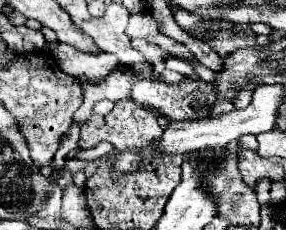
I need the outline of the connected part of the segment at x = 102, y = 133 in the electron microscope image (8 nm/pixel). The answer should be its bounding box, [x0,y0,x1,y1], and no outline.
[79,98,161,150]

